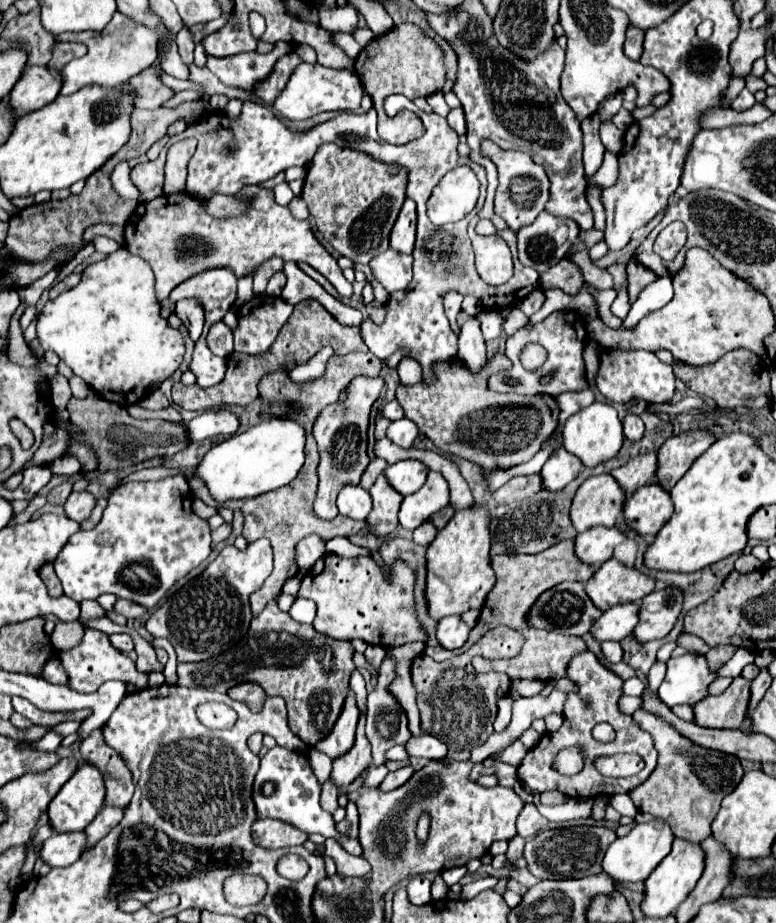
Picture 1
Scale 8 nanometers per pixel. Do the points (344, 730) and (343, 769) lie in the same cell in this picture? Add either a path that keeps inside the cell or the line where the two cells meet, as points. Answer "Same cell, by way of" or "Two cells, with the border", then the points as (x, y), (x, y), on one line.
Two cells, with the border (333, 760), (351, 749), (355, 741), (356, 727), (358, 727), (360, 715)

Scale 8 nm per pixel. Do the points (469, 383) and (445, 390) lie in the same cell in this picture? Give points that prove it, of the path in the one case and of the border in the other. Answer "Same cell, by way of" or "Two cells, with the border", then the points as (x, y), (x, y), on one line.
Same cell, by way of (455, 381)

